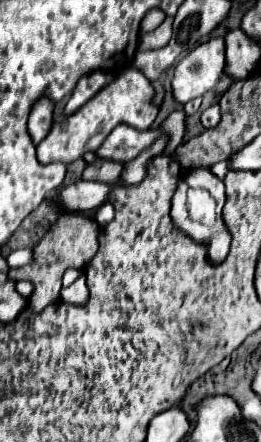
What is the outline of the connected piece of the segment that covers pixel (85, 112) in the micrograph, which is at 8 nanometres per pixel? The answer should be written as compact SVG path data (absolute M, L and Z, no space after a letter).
M134 64L126 66L108 86L104 86L78 112L52 124L50 134L36 148L38 162L42 162L42 164L50 164L50 162L70 164L70 162L82 158L86 152L96 152L100 148L100 144L104 142L104 138L118 124L128 124L136 130L148 130L148 126L152 126L152 122L156 120L158 110L160 110L160 106L152 104L152 98L154 98L152 82Z

